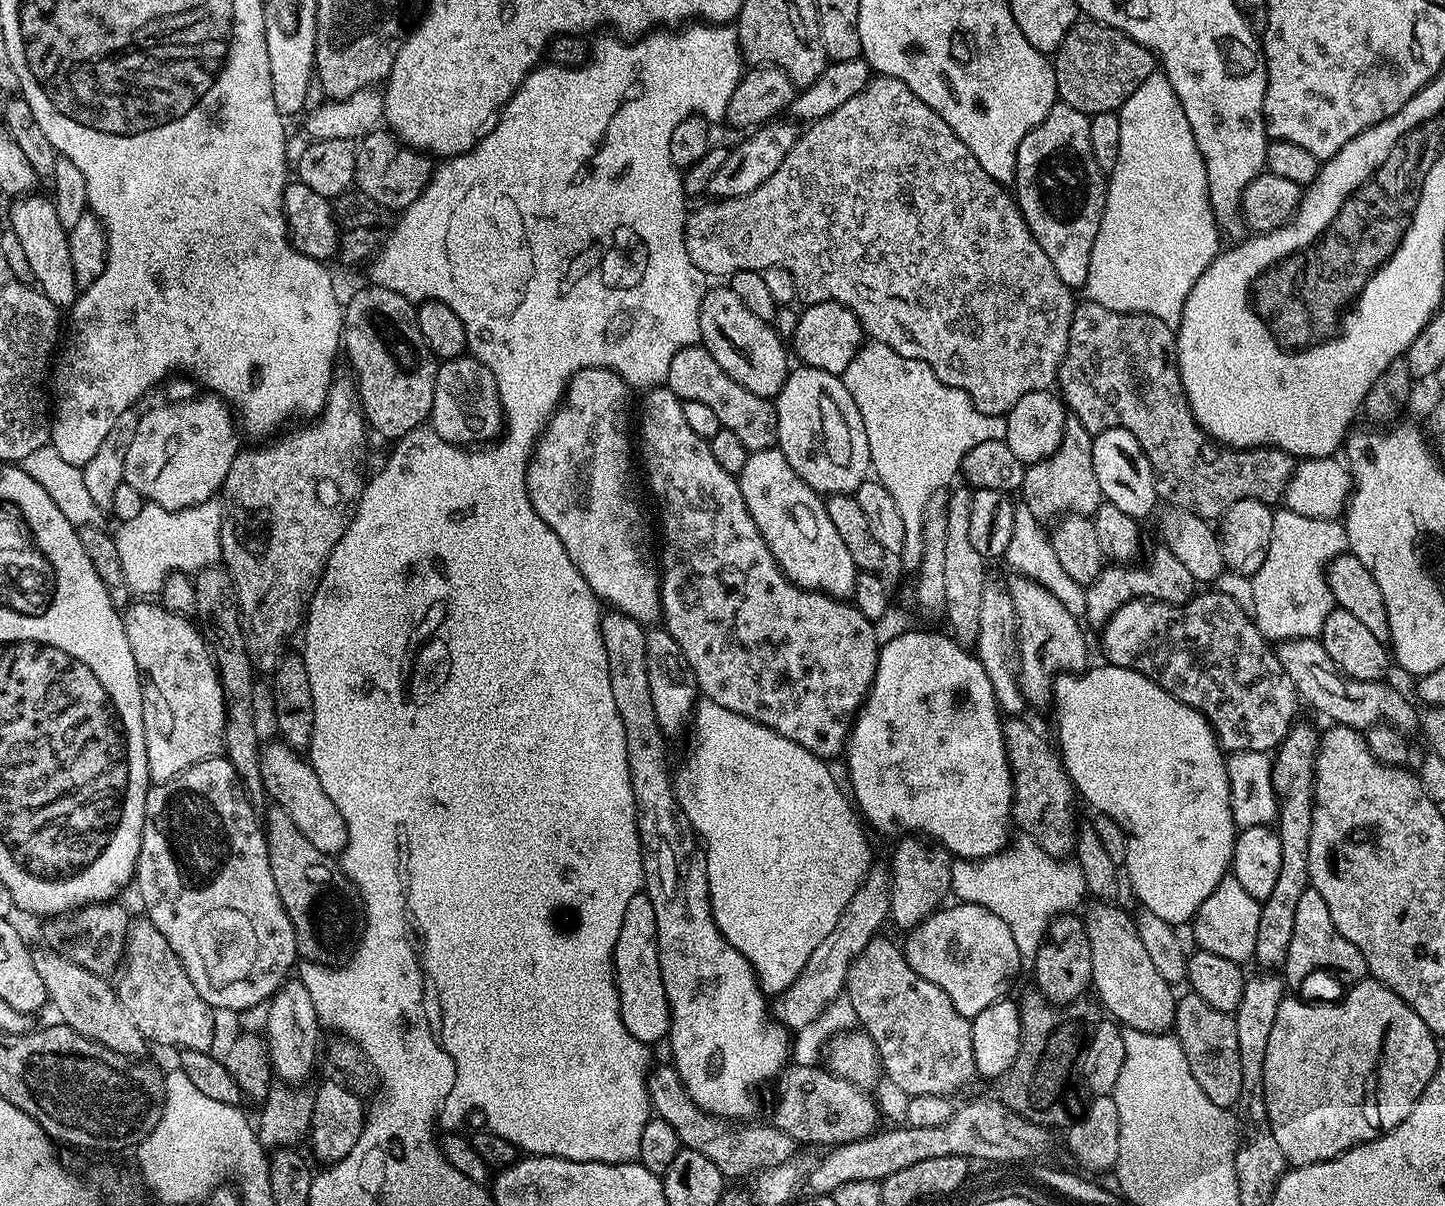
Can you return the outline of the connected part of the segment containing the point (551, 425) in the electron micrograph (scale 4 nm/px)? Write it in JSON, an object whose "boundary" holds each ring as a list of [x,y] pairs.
{"boundary":[[[584,368],[578,374],[572,376],[567,388],[564,389],[564,398],[560,401],[560,406],[556,413],[548,419],[548,426],[544,429],[539,440],[536,441],[536,449],[532,451],[532,460],[528,464],[528,497],[530,498],[534,510],[558,534],[562,546],[566,546],[566,554],[570,554],[570,562],[578,566],[582,578],[594,590],[594,594],[605,605],[611,606],[617,612],[625,612],[630,618],[634,618],[639,624],[652,626],[651,624],[661,619],[660,610],[660,573],[657,561],[654,556],[648,553],[648,548],[644,545],[644,528],[640,525],[640,508],[636,505],[636,500],[632,497],[632,456],[634,460],[634,448],[628,445],[628,432],[624,427],[628,424],[628,392],[629,385],[624,383],[616,371],[610,368]]]}

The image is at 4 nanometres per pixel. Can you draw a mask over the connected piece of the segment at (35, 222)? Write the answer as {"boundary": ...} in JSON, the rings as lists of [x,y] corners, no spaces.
{"boundary":[[[29,194],[19,197],[12,208],[10,230],[18,234],[22,241],[30,270],[34,270],[34,284],[44,293],[54,306],[61,310],[71,309],[78,295],[78,285],[74,278],[74,266],[70,258],[68,229],[58,222],[58,210],[47,195]]]}

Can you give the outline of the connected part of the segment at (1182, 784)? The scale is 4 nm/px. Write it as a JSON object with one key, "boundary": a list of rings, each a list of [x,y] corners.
{"boundary":[[[1107,662],[1101,663],[1101,668],[1095,666],[1079,674],[1061,674],[1054,681],[1054,709],[1056,708],[1056,740],[1058,755],[1068,773],[1072,787],[1077,793],[1084,795],[1086,803],[1092,810],[1106,814],[1122,826],[1126,834],[1126,858],[1122,865],[1126,873],[1126,880],[1132,883],[1132,892],[1140,899],[1139,907],[1152,911],[1155,916],[1170,922],[1173,926],[1184,926],[1195,916],[1198,906],[1210,898],[1214,886],[1222,882],[1224,876],[1229,875],[1232,863],[1232,851],[1238,831],[1236,823],[1232,821],[1232,807],[1230,806],[1230,782],[1228,781],[1228,766],[1225,753],[1208,720],[1198,710],[1186,706],[1178,698],[1174,698],[1162,686],[1158,686],[1150,678],[1138,674],[1129,668],[1119,668]]]}

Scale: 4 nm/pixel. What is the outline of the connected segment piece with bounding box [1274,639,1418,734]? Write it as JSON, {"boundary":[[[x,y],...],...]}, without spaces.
{"boundary":[[[1288,639],[1275,645],[1274,651],[1282,670],[1290,674],[1296,695],[1301,701],[1313,704],[1324,716],[1329,716],[1332,724],[1345,724],[1348,728],[1367,730],[1381,722],[1393,727],[1397,732],[1411,734],[1418,728],[1418,712],[1400,692],[1387,688],[1387,683],[1374,680],[1350,680],[1326,654],[1319,639]]]}

